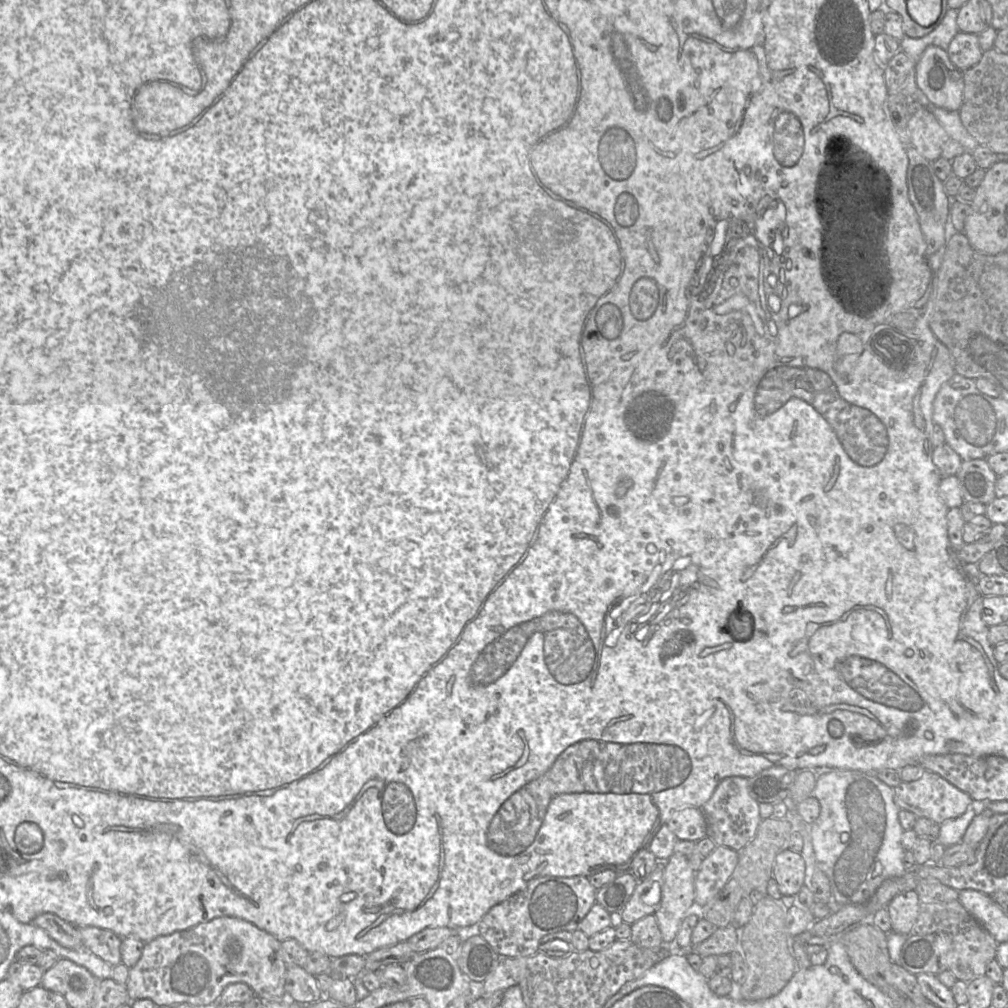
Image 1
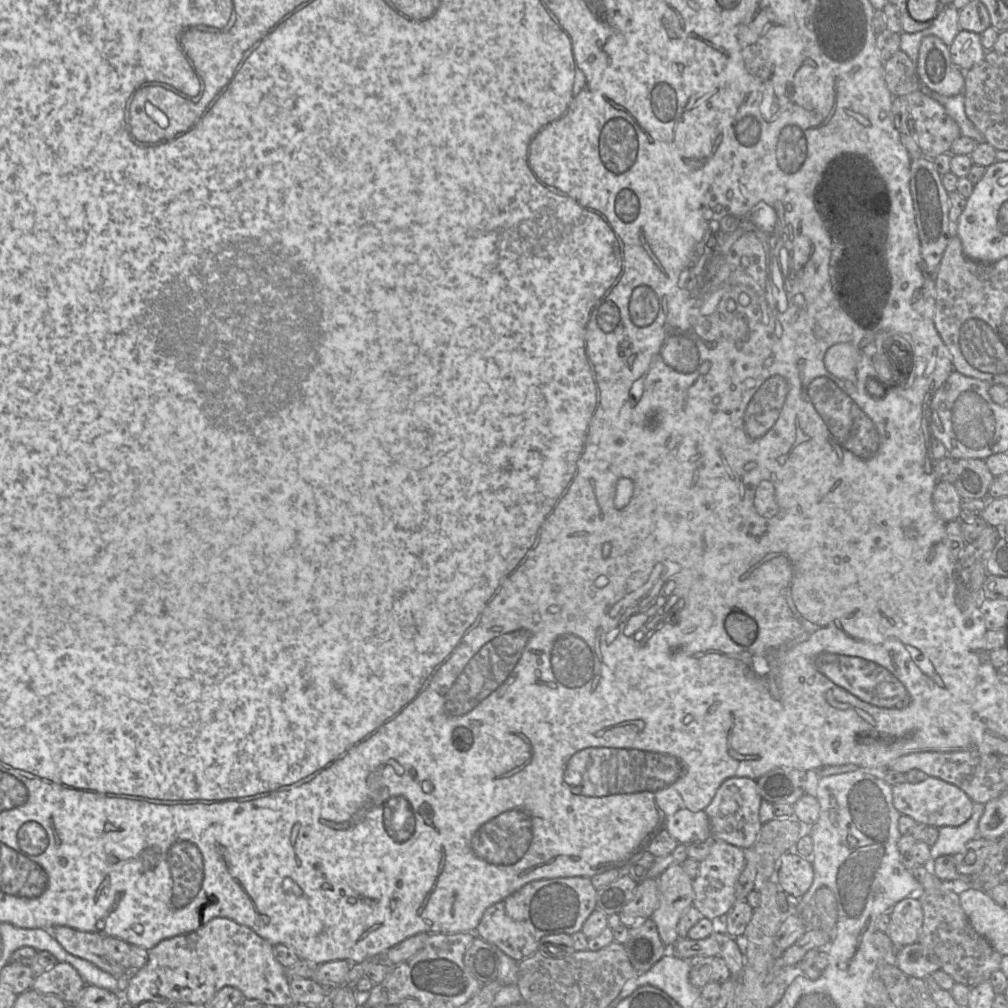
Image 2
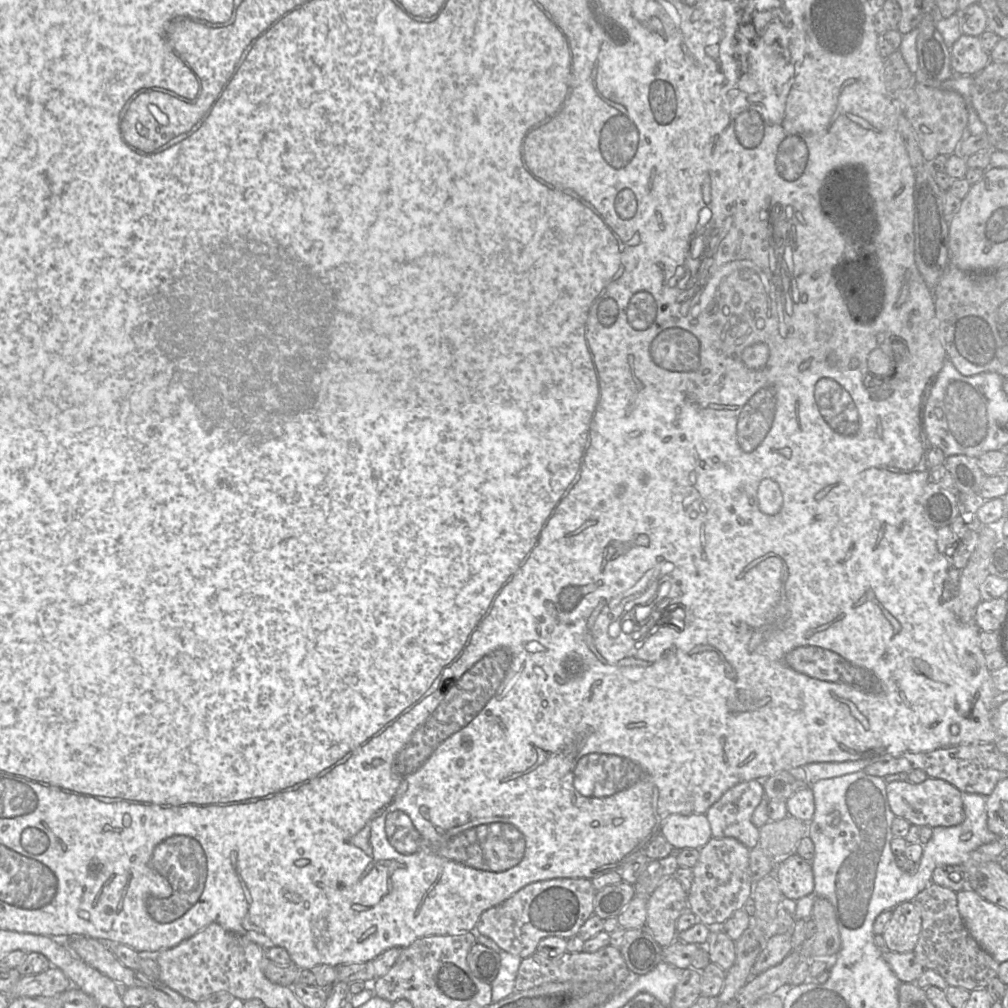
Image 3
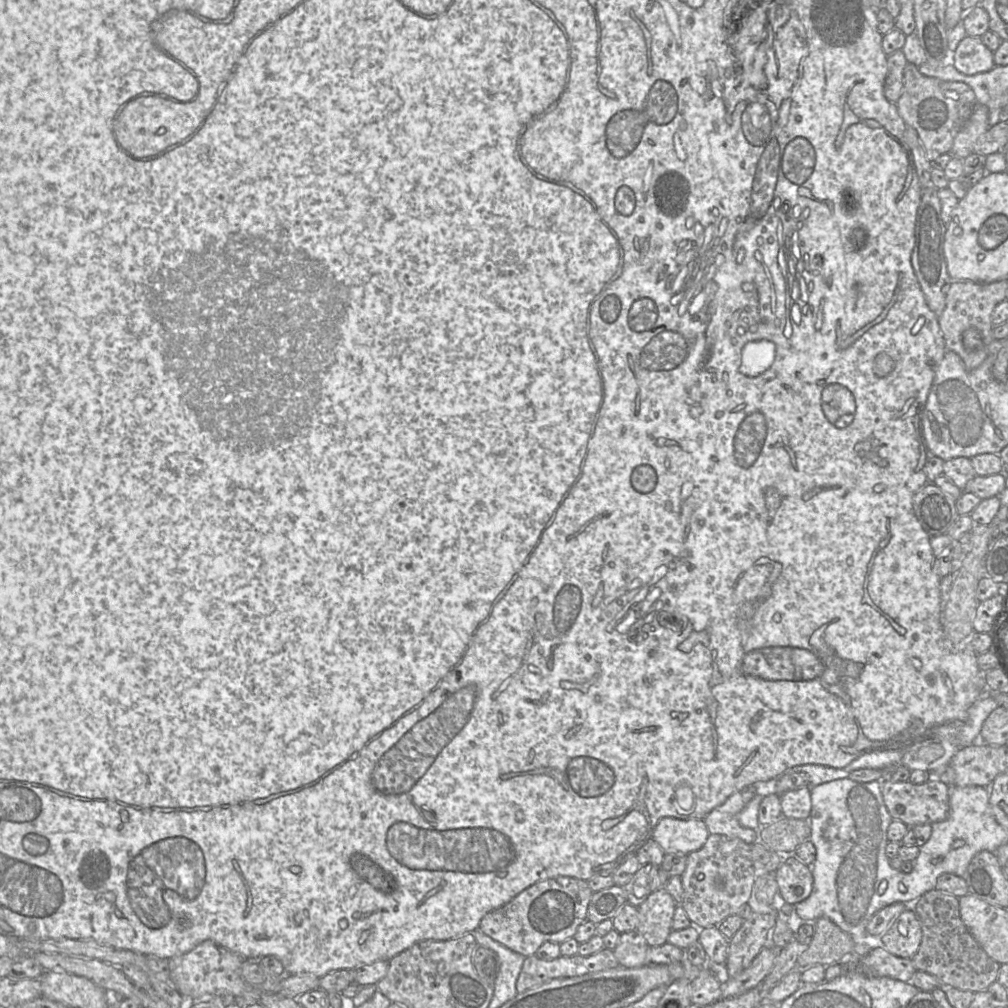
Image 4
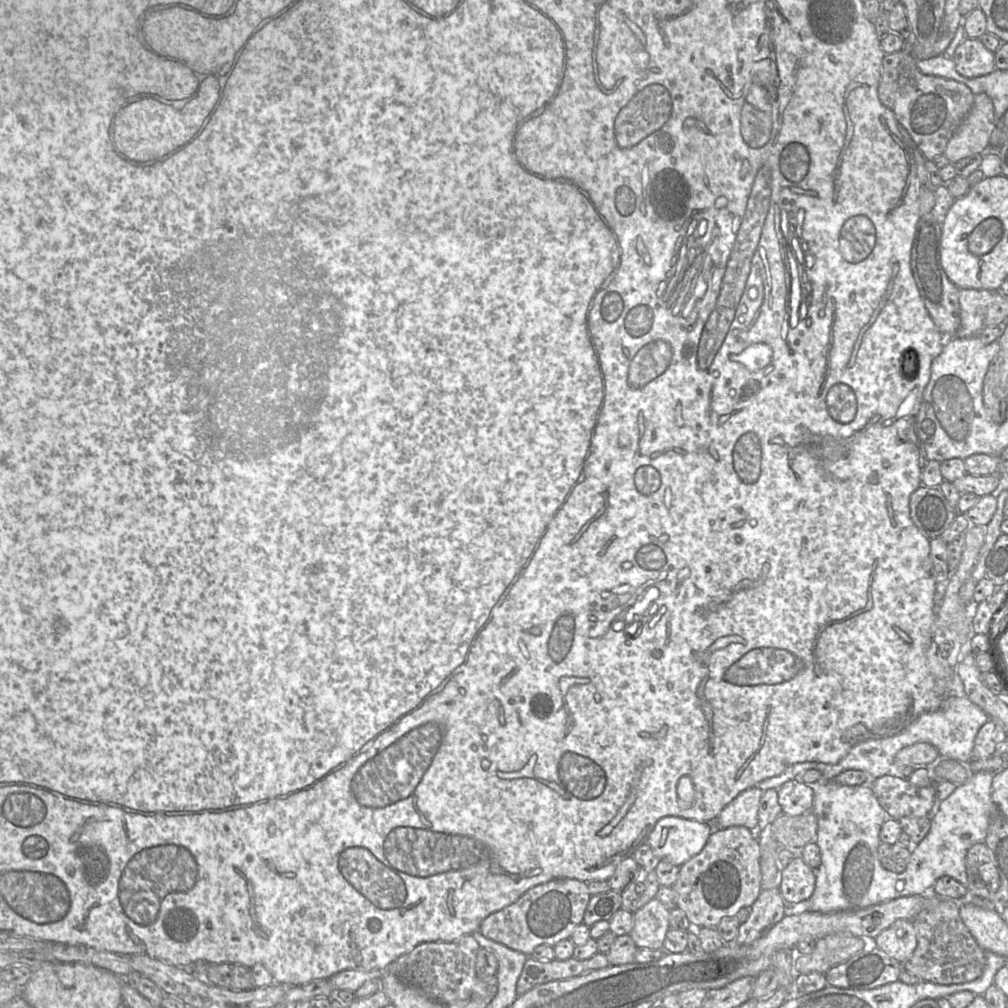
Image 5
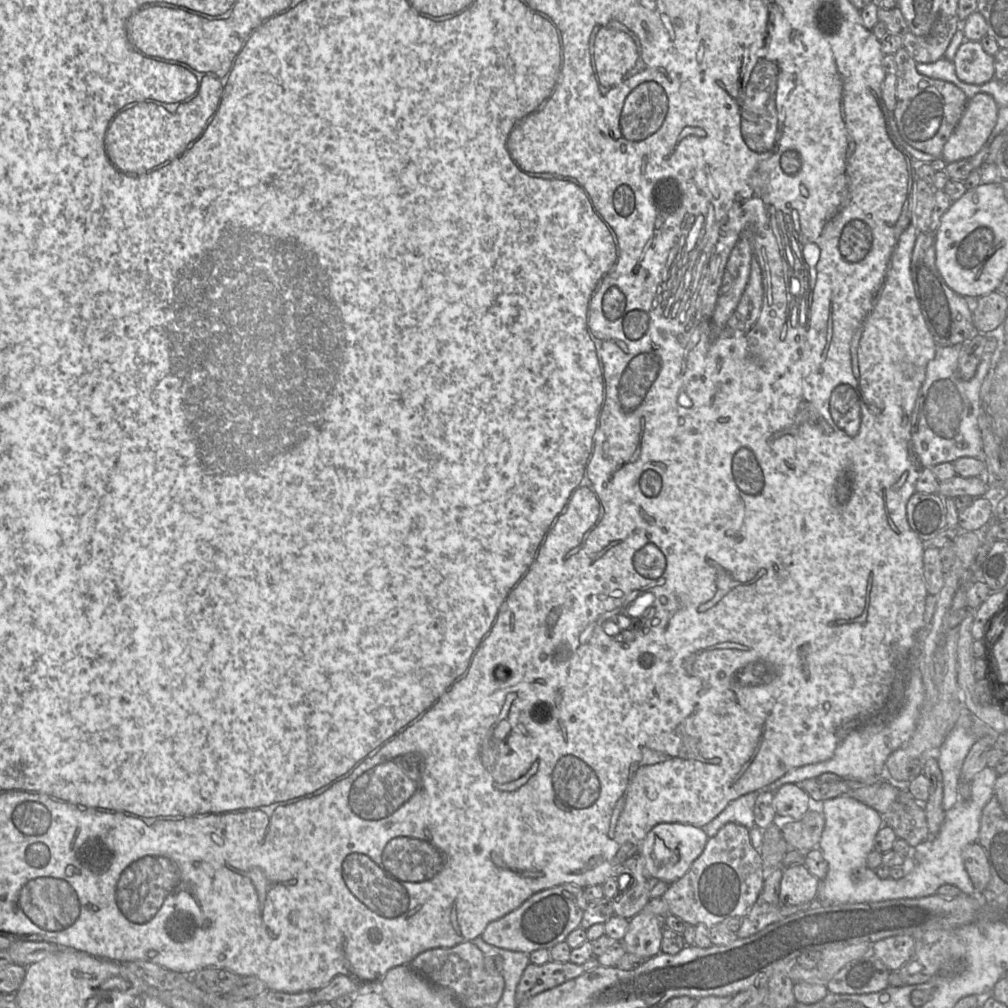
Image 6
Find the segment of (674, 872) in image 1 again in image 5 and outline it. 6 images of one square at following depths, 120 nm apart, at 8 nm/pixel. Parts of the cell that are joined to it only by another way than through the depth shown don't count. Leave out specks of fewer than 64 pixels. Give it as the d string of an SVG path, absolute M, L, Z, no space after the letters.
M655 897L633 913L634 923L629 935L637 948L663 948L670 929L669 914L670 911Z

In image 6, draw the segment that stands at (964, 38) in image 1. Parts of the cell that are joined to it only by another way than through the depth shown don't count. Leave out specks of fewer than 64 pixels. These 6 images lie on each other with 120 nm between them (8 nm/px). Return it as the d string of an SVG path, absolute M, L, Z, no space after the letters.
M965 40L953 63L957 77L965 83L981 85L995 77L994 56L985 52L980 41Z

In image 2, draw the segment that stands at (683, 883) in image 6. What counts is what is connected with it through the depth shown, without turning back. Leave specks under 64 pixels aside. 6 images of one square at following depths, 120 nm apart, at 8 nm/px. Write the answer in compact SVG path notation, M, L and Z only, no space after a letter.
M712 841L707 857L699 862L699 872L693 879L694 900L692 905L702 917L710 920L725 917L736 902L735 889L746 864L744 850L724 841Z

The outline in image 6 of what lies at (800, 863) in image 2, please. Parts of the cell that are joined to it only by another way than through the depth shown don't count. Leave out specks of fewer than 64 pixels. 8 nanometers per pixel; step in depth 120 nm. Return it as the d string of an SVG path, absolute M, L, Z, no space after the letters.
M803 865L785 868L780 883L781 905L801 905L815 900L820 880Z

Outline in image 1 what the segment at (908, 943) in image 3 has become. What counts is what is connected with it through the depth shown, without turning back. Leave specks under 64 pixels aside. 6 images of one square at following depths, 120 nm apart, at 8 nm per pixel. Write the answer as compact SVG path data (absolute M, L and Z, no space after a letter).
M915 890L898 894L887 906L893 932L911 935L912 928L917 920L920 909L920 900Z

